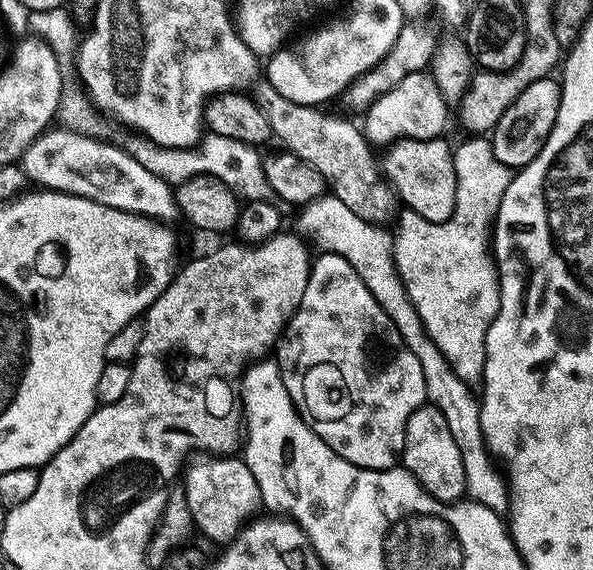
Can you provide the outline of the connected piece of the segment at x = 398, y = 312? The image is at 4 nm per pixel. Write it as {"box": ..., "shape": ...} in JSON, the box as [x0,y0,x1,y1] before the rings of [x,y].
{"box":[298,193,510,516],"shape":[[[332,193],[323,194],[321,199],[313,199],[311,203],[305,204],[301,211],[302,216],[299,217],[298,223],[311,240],[314,238],[318,242],[317,250],[344,257],[348,265],[352,265],[352,269],[360,273],[360,281],[368,285],[372,297],[376,297],[384,313],[388,313],[388,317],[392,317],[392,321],[400,329],[400,337],[406,342],[408,349],[416,353],[420,369],[424,369],[424,385],[429,406],[435,407],[444,415],[444,421],[448,421],[448,429],[452,429],[452,437],[460,449],[460,457],[464,461],[466,495],[473,502],[490,509],[492,513],[505,516],[510,509],[510,488],[482,436],[479,396],[475,392],[473,395],[470,392],[473,390],[456,377],[446,358],[436,349],[436,345],[423,329],[420,317],[406,295],[398,271],[394,268],[391,232],[382,231],[386,229],[356,217],[356,213],[352,213],[352,209],[348,209],[348,205],[344,205],[344,201],[340,201]]]}

